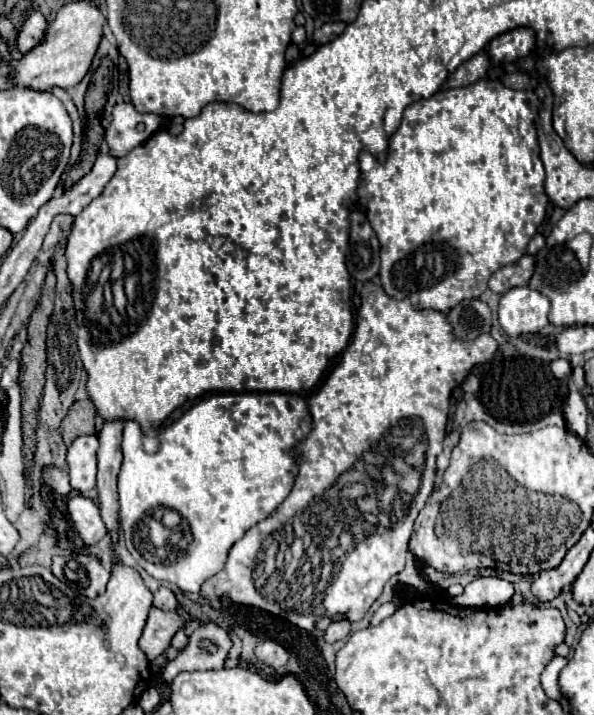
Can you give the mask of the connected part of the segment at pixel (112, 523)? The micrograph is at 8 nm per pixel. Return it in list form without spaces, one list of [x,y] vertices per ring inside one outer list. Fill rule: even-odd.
[[[124,419],[104,421],[102,431],[98,433],[100,449],[98,449],[98,493],[100,493],[100,511],[102,519],[112,531],[118,523],[118,491],[116,491],[116,477],[122,465],[122,427]]]

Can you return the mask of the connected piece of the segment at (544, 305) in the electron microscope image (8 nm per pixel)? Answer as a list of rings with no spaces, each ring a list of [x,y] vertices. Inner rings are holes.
[[[512,287],[500,299],[498,321],[508,337],[538,333],[548,325],[550,301],[536,289]]]

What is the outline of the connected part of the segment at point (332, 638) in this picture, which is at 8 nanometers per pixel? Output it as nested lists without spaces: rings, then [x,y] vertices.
[[[340,619],[340,621],[332,621],[330,627],[326,629],[324,639],[328,643],[336,643],[340,639],[346,639],[350,635],[350,621],[348,619]]]

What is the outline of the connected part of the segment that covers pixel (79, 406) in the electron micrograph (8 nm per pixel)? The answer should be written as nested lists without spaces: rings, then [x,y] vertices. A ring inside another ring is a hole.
[[[90,399],[76,401],[70,407],[68,415],[64,417],[64,421],[60,425],[64,443],[70,445],[80,435],[96,433],[96,423],[94,421],[96,421],[96,407],[94,407],[94,403]]]

